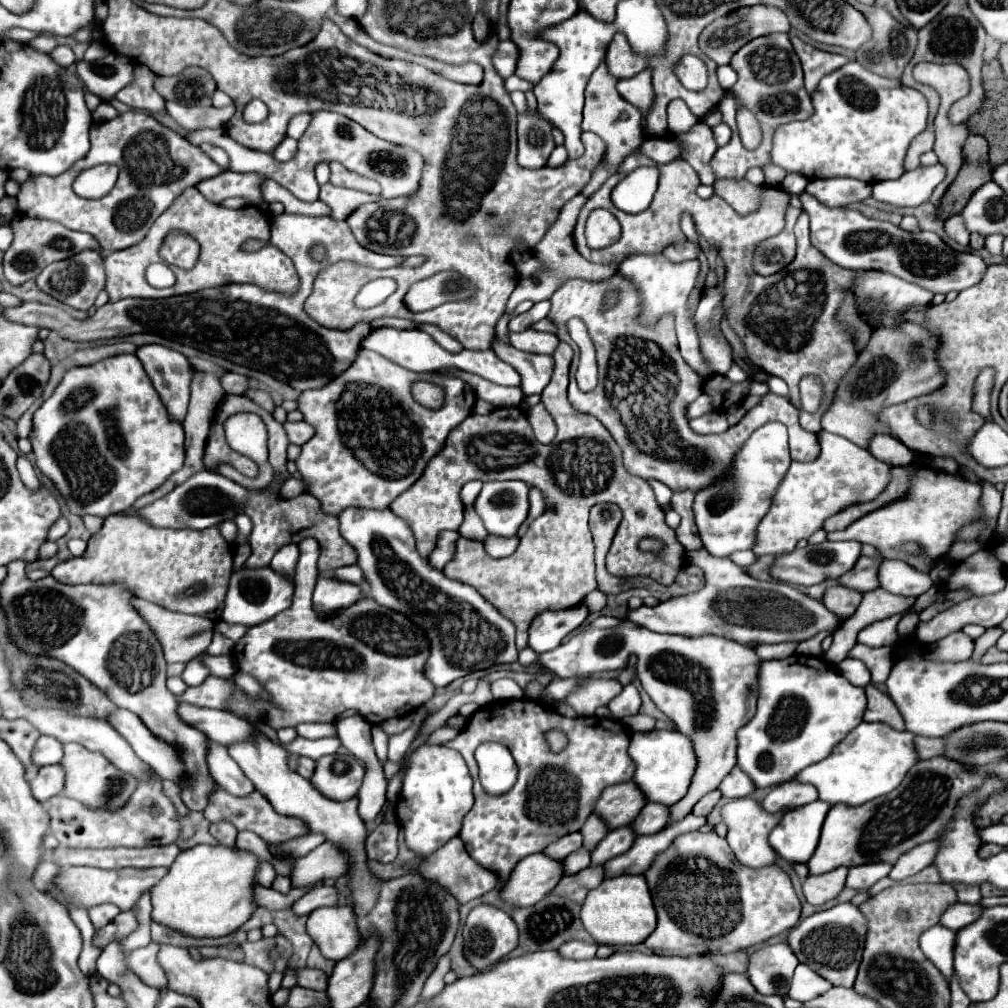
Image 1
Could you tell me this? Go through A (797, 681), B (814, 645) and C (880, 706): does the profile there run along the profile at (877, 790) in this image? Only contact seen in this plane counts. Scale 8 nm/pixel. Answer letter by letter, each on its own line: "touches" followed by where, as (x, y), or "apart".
A: touches (830, 753)
B: apart
C: touches (886, 724)

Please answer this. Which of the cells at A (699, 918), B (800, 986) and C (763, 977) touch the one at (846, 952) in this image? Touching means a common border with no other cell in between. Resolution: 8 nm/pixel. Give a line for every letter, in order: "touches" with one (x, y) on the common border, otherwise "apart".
A: touches (793, 926)
B: touches (817, 973)
C: touches (792, 951)

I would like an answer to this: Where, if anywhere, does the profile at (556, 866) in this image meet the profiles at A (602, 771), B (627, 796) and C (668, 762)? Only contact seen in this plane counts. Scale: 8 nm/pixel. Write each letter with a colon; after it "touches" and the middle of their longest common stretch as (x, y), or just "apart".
A: touches (518, 862)
B: apart
C: apart

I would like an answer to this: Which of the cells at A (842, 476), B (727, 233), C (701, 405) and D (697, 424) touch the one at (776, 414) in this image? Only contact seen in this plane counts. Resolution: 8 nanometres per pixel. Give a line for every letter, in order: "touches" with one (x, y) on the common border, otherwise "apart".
A: touches (813, 458)
B: touches (792, 403)
C: touches (690, 405)
D: touches (708, 433)

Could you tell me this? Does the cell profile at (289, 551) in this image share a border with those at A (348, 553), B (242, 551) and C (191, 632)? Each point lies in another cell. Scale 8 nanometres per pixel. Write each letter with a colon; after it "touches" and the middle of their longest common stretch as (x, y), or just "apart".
A: touches (279, 548)
B: apart
C: apart

